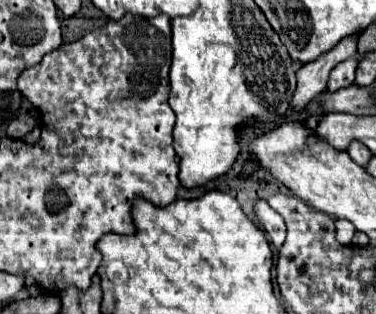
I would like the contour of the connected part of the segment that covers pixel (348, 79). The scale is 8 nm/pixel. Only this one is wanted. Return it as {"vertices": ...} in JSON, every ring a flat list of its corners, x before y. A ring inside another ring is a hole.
{"vertices":[[346,59,346,61,338,63,330,73,328,91,338,91,342,87,352,85,354,83,354,71,356,71,356,59]]}

